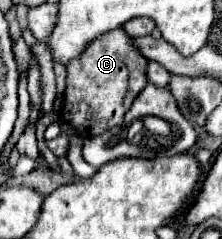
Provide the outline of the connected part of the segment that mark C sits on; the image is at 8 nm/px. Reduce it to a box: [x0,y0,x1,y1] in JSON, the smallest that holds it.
[62,28,148,136]

